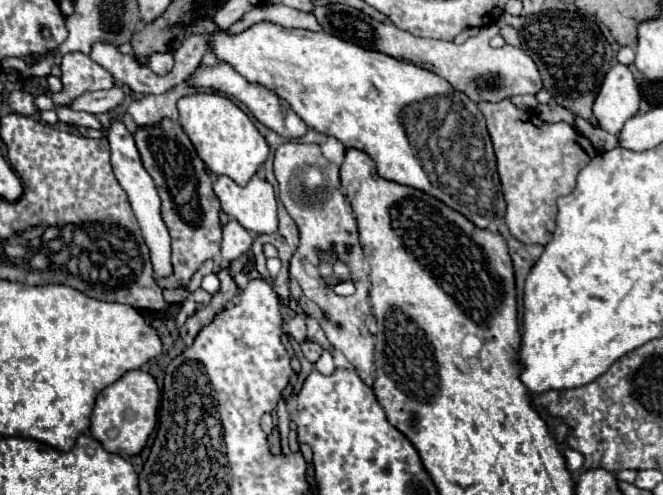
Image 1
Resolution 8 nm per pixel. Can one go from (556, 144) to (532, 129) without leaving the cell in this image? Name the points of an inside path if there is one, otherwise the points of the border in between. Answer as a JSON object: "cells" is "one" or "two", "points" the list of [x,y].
{"cells":"one","points":[[541,141]]}

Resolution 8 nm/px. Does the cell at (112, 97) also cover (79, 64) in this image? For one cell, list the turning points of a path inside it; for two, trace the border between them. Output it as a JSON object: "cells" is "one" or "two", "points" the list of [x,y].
{"cells":"two","points":[[70,106],[83,93],[111,89],[116,82]]}

